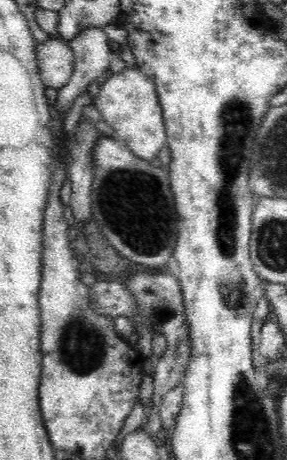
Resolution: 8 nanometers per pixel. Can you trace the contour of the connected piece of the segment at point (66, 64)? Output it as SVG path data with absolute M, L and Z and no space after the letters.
M50 37L38 43L36 59L43 84L57 90L64 87L74 71L73 57L72 48L64 40Z

